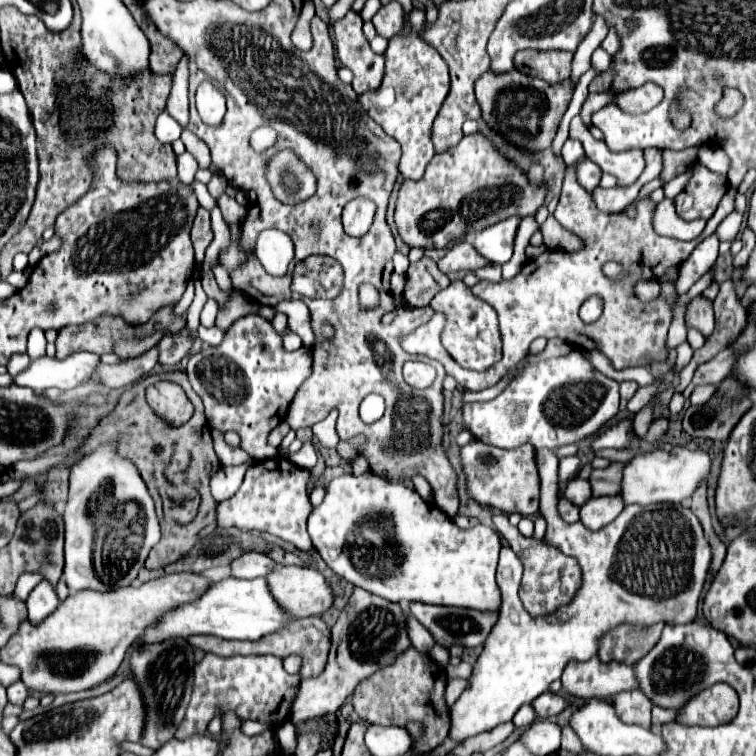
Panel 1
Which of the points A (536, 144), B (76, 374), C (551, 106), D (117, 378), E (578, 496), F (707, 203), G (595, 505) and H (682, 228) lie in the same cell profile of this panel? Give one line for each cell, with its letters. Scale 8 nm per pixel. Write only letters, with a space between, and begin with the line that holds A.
A C
B
D
E
F
G
H

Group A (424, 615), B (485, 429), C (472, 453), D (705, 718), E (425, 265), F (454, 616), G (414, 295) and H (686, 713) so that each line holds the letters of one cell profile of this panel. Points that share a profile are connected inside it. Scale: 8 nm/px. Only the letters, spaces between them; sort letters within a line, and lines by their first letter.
A F
B
C
D H
E G

